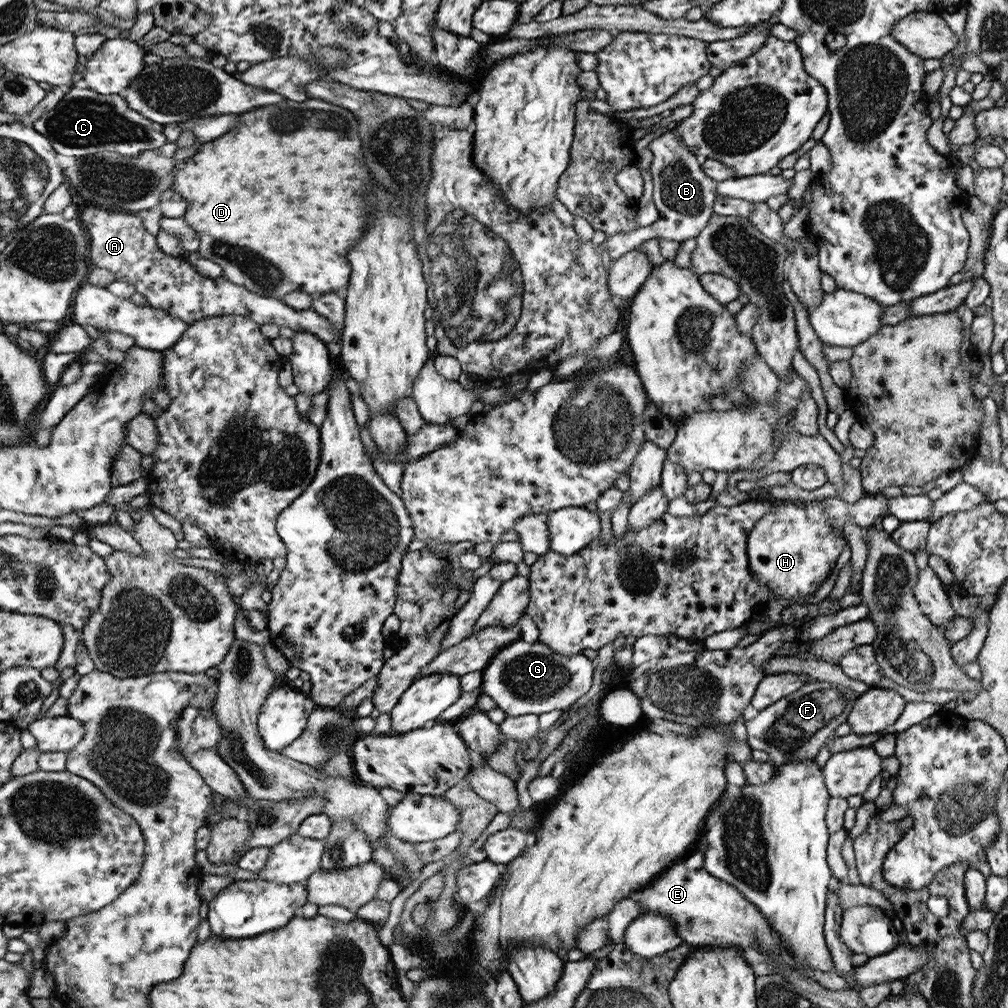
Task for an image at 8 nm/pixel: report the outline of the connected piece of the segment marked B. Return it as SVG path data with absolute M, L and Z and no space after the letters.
M673 129L662 133L650 142L648 148L654 155L650 171L653 176L653 201L659 210L659 219L650 226L638 227L636 232L608 237L604 247L611 262L628 251L638 249L640 244L650 238L666 238L680 243L696 238L715 213L713 206L717 202L718 182L705 173L700 160L690 151L690 147L686 147L686 142L678 131Z

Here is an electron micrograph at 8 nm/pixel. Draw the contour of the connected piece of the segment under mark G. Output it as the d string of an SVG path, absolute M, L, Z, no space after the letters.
M520 638L503 648L488 663L482 675L481 692L490 696L507 716L564 711L590 690L595 663L583 653L564 656L556 654L539 640L526 643Z

